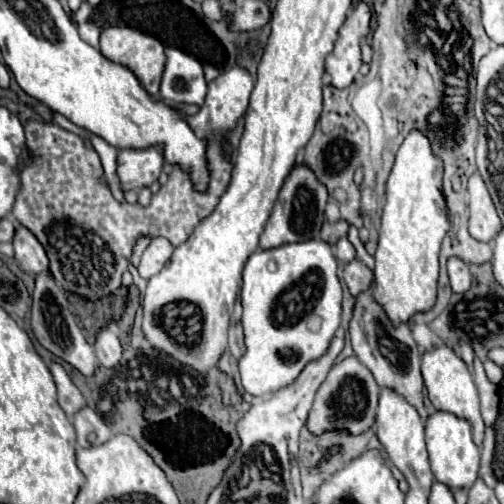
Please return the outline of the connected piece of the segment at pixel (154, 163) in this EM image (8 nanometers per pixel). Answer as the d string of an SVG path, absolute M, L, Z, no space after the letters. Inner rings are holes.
M150 146L144 150L122 150L118 154L118 176L122 190L144 188L158 180L164 168L164 146Z

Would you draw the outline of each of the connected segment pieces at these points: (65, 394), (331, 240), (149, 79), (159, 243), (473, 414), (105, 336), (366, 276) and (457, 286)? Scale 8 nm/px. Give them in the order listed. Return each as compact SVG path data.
M50 362L48 368L50 368L52 378L56 382L56 388L58 388L58 404L62 406L62 410L68 416L72 416L74 410L80 410L86 404L86 400L82 398L80 390L72 384L70 376L66 374L66 370L58 362Z
M340 220L340 222L334 222L334 224L324 224L322 226L322 230L320 230L320 238L324 240L324 242L328 242L330 246L334 246L340 238L344 238L346 236L346 232L348 232L348 224L344 222L344 220Z
M110 26L110 28L104 28L100 34L100 52L110 62L126 66L138 78L138 82L144 86L144 90L152 96L152 100L160 98L158 82L162 78L162 66L166 62L166 56L164 56L164 46L154 36L148 36L134 28Z
M158 236L158 238L152 238L148 248L144 250L142 258L140 258L140 266L138 266L138 272L142 278L150 278L154 274L158 274L158 270L162 270L162 266L170 260L170 254L172 254L172 244Z
M440 344L440 346L434 346L432 350L426 350L422 354L420 368L422 368L424 386L428 390L428 398L434 404L434 408L438 408L438 410L450 410L450 412L462 414L462 418L470 420L472 432L474 432L474 442L480 448L482 440L484 440L484 420L480 416L480 398L478 398L478 390L474 386L474 378L472 378L470 368L446 344Z
M110 326L100 328L94 340L94 350L96 350L96 358L100 360L102 366L106 368L114 368L118 366L120 358L122 358L122 346L118 336L114 334L114 330Z
M352 260L344 266L344 282L346 282L348 290L352 292L352 296L356 296L358 292L370 288L372 272L360 260Z
M456 256L448 258L448 276L454 292L466 292L470 288L470 270L464 260Z

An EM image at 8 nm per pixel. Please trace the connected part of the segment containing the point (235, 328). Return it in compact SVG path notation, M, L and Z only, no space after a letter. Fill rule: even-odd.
M236 322L236 324L230 326L228 346L230 346L230 352L232 352L234 358L242 356L242 324L240 322Z

